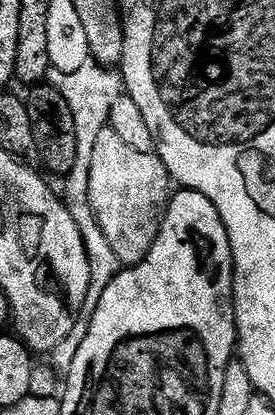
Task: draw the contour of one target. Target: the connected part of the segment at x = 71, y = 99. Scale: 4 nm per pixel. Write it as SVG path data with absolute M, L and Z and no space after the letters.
M91 61L87 65L83 65L83 69L75 69L75 73L59 73L50 70L48 82L55 89L59 89L59 93L63 93L67 105L71 105L71 117L75 117L77 156L75 157L75 169L71 169L71 173L64 176L63 179L63 183L65 183L63 202L71 213L71 217L75 217L75 223L79 225L91 265L91 285L87 293L87 301L81 310L82 316L85 317L77 320L75 329L71 329L71 333L67 337L63 337L63 341L59 341L59 345L55 345L55 349L51 353L53 367L61 374L61 379L51 368L41 367L41 365L34 366L31 373L29 394L35 397L55 399L58 398L63 387L62 377L68 376L71 365L75 365L79 345L83 345L83 337L87 337L87 329L91 329L91 321L88 316L95 313L95 309L99 305L99 297L103 297L107 285L111 285L111 281L123 267L119 257L115 257L115 249L111 249L111 245L107 241L107 233L103 233L103 229L99 225L97 214L91 205L89 190L91 189L91 153L95 153L95 140L99 138L99 133L103 133L109 127L111 108L125 91L125 81L121 77L120 70L103 67L100 63Z

